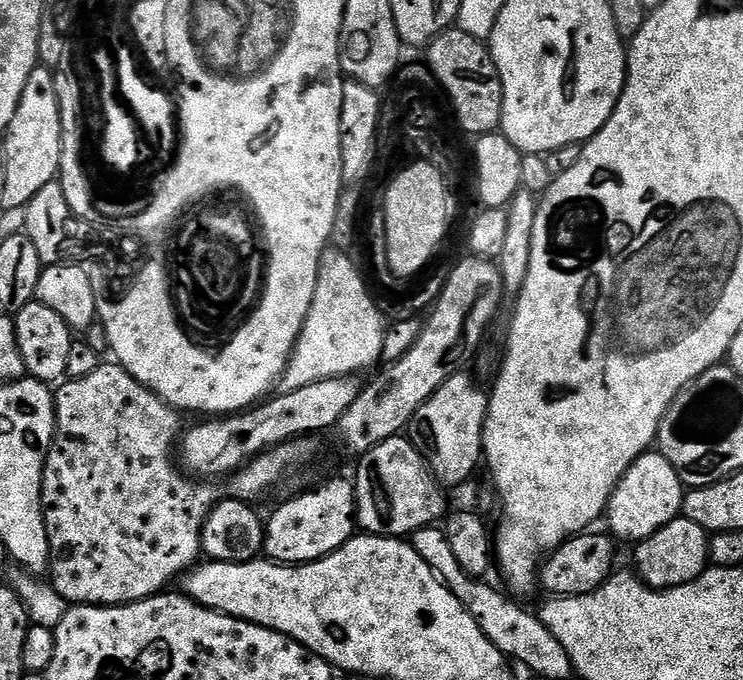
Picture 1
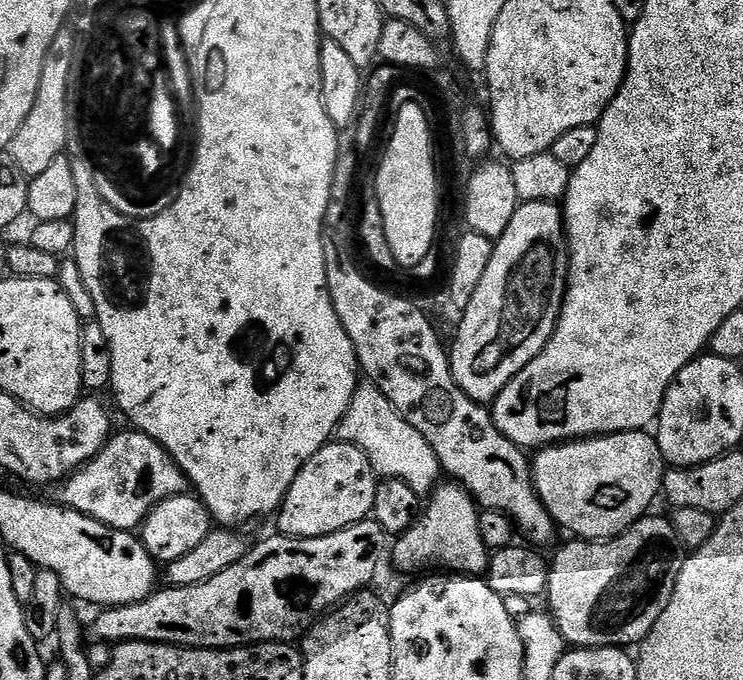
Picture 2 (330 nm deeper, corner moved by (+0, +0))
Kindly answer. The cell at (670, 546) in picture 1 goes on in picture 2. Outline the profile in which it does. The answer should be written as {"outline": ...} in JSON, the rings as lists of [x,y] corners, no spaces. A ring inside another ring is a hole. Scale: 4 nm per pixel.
{"outline":[[[645,514],[638,523],[632,524],[622,535],[616,536],[613,540],[593,542],[579,538],[569,539],[569,544],[562,545],[561,548],[557,550],[556,557],[551,557],[548,565],[548,591],[546,593],[548,605],[546,605],[546,608],[552,620],[558,626],[565,645],[571,646],[572,648],[619,648],[621,646],[638,646],[648,637],[650,630],[654,630],[654,622],[658,622],[658,618],[662,618],[662,610],[666,610],[666,606],[670,606],[670,598],[674,594],[674,586],[678,582],[678,574],[682,570],[686,556],[682,551],[679,538],[676,537],[676,531],[674,530],[671,519],[664,517],[663,520],[660,516],[652,515],[653,514]]]}

